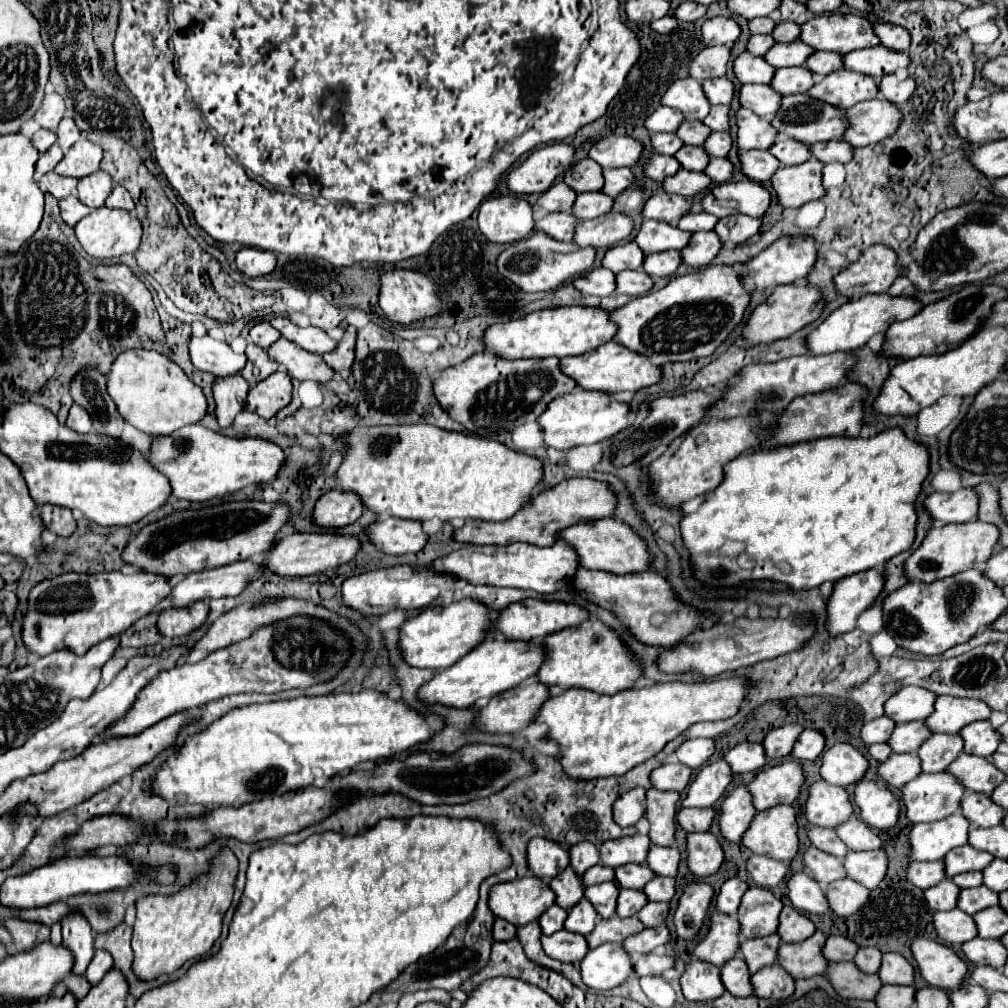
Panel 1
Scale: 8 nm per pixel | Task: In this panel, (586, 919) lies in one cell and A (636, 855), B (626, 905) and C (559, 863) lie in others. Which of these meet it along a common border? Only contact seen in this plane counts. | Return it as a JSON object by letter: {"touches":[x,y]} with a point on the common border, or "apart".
{"A":"apart","B":"apart","C":"apart"}

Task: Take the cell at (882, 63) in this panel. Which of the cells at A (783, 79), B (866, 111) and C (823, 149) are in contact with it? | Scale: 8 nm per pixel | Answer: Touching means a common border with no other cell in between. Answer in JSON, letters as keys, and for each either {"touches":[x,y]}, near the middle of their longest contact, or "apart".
{"A":"apart","B":"apart","C":"apart"}

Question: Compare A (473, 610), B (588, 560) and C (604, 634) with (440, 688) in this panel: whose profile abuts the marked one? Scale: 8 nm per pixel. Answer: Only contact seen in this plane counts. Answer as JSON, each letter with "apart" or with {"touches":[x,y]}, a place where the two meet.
{"A":{"touches":[462,657]},"B":"apart","C":{"touches":[542,657]}}

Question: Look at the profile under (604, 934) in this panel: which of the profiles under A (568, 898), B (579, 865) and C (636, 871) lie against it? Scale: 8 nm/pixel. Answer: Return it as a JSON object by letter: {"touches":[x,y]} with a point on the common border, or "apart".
{"A":"apart","B":"apart","C":"apart"}

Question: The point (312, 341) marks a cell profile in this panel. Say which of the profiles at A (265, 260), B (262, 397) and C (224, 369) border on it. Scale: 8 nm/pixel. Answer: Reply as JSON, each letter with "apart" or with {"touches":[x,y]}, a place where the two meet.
{"A":"apart","B":"apart","C":"apart"}

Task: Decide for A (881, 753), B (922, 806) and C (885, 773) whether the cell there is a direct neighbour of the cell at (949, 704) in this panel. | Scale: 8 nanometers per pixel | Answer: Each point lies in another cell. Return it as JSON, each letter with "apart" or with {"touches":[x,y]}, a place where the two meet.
{"A":"apart","B":"apart","C":"apart"}

